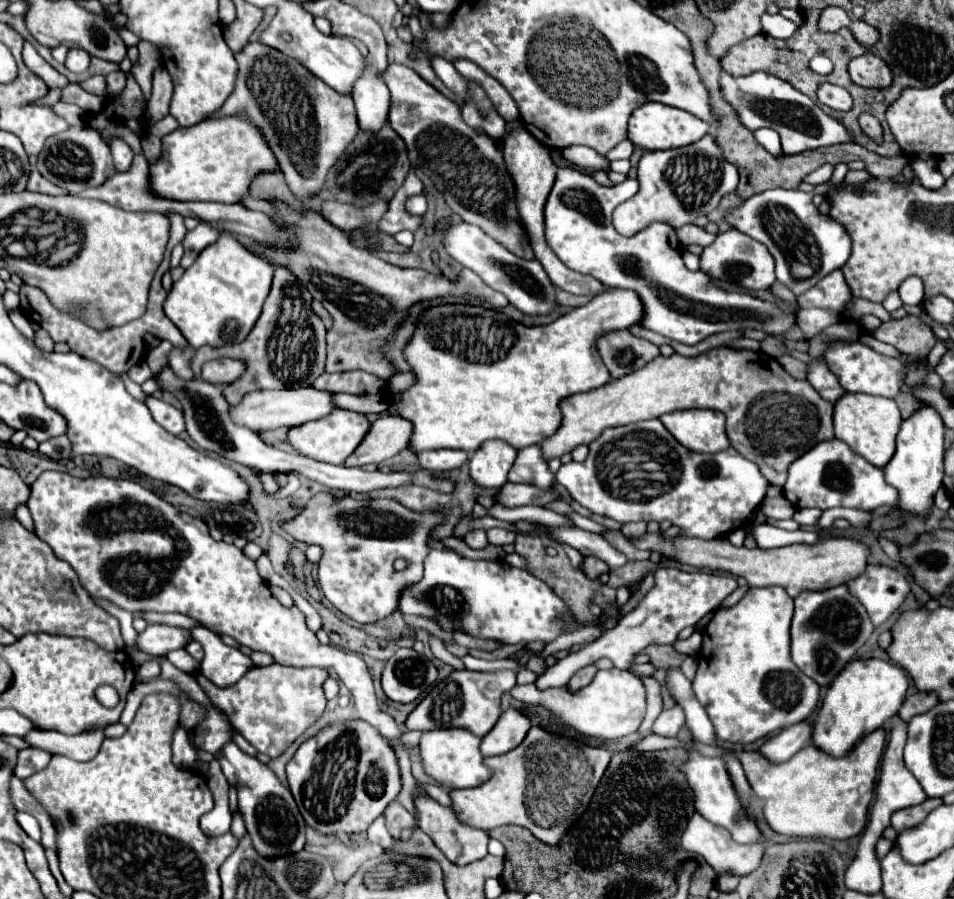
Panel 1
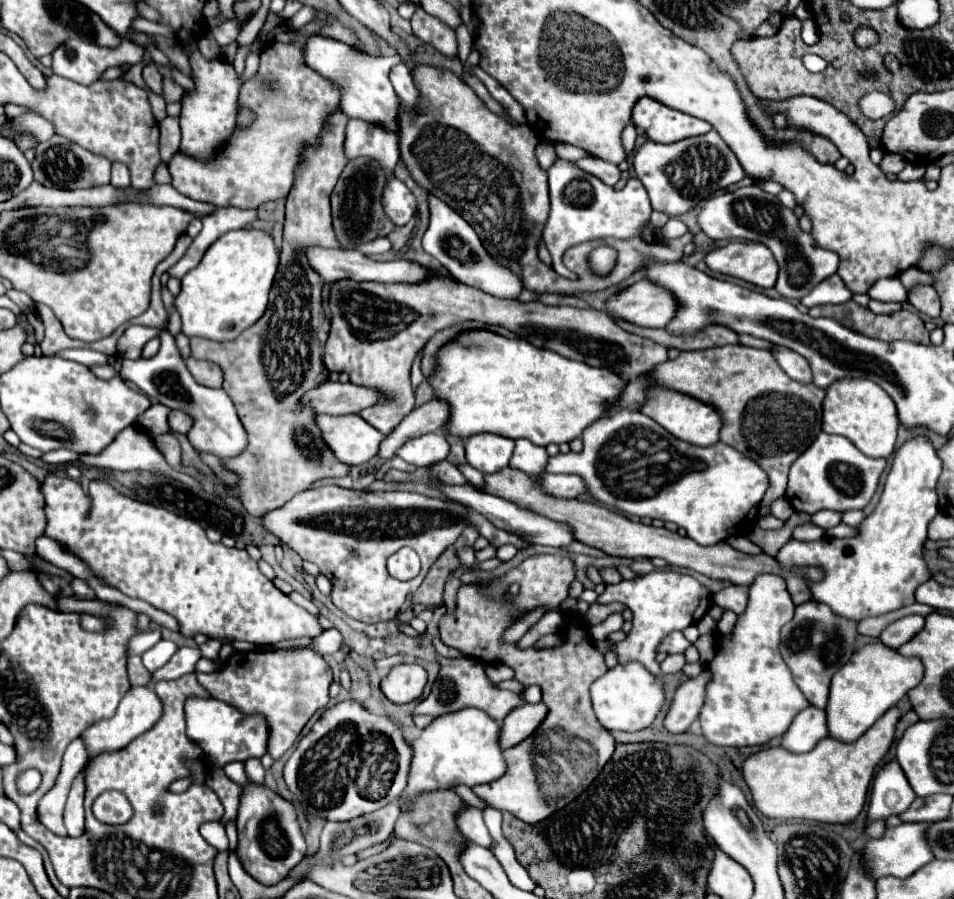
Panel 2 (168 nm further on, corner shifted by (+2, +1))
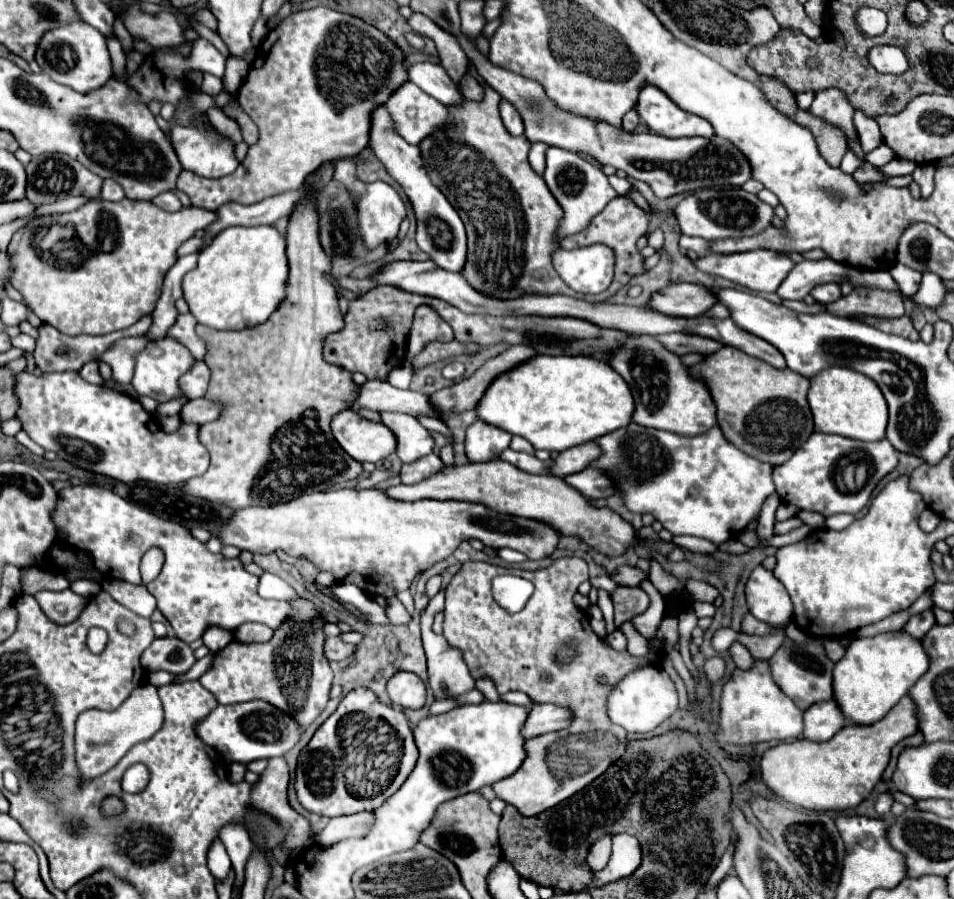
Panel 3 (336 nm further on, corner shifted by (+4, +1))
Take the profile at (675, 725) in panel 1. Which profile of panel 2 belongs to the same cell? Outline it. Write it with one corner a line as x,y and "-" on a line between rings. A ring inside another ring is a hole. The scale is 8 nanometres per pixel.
704,670
696,678
688,678
686,682
680,684
680,688
674,694
672,706
666,714
666,720
664,720
664,726
668,728
668,732
672,734
686,732
690,724
698,718
704,706
706,684
710,682
710,678
712,678
710,670

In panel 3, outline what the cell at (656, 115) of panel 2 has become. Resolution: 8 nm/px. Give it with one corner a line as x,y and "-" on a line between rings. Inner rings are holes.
654,86
642,88
638,104
636,104
636,112
640,120
644,120
646,126
660,136
712,138
714,134
712,124
708,120
680,110
662,90

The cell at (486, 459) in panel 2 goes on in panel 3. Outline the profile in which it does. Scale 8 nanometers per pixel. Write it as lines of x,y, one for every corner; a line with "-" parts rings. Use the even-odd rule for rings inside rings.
476,420
466,430
466,456
470,462
488,462
498,458
510,446
510,440
508,432

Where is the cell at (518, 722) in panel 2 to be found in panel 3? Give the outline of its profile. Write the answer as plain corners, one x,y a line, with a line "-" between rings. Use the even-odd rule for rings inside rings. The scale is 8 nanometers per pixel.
534,704
530,708
528,720
524,722
524,738
540,736
546,732
562,730
570,724
570,710
556,704

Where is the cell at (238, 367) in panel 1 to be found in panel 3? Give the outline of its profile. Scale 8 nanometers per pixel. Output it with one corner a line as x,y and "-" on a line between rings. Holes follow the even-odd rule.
196,360
192,368
180,378
180,388
186,392
188,398
202,398
208,390
210,382
210,368
204,360

